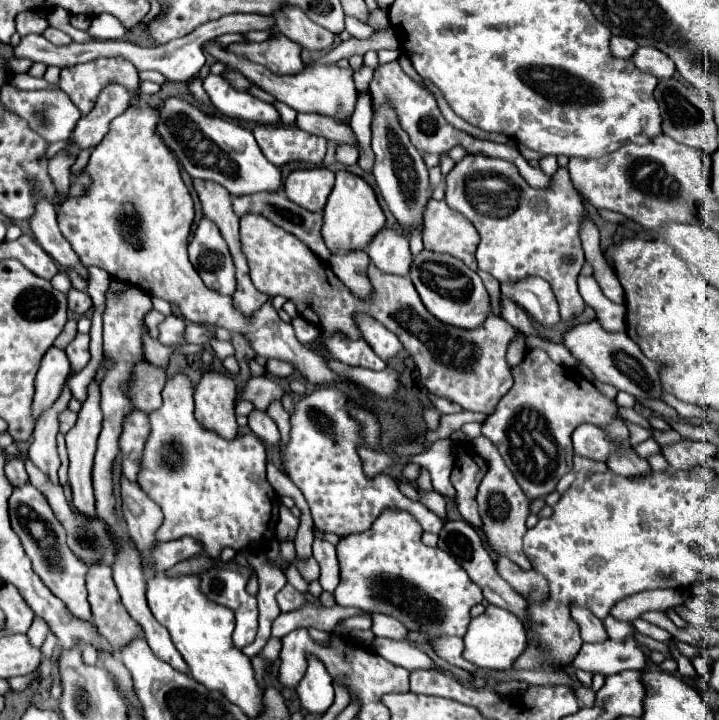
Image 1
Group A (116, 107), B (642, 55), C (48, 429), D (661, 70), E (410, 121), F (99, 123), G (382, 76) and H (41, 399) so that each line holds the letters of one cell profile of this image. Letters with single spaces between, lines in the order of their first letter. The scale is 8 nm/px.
A F
B D
C
E G
H

